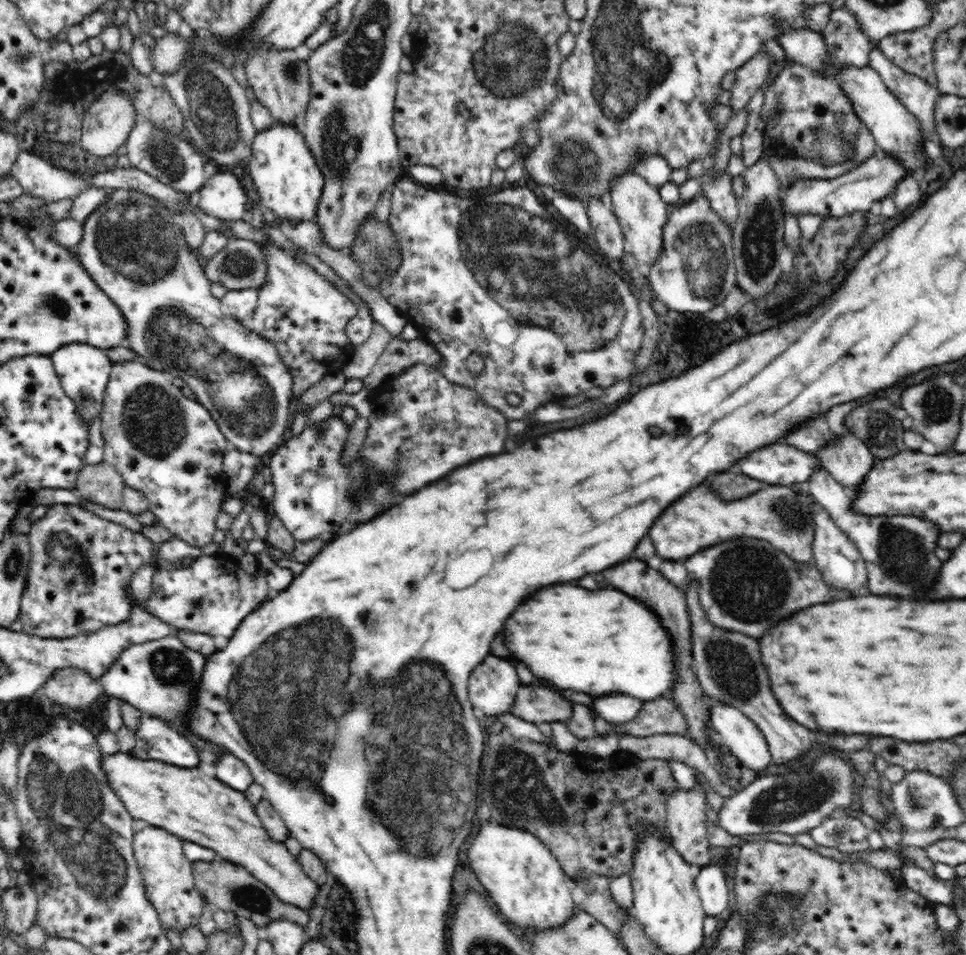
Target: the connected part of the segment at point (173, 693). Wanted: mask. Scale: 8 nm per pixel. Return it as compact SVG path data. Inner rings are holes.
M168 635L145 643L129 644L120 651L114 664L105 670L98 681L110 697L126 701L144 714L148 712L166 722L172 722L172 726L176 726L184 736L190 736L184 728L184 718L192 704L192 688L196 688L196 684L200 682L202 668L202 654L184 648L177 636Z

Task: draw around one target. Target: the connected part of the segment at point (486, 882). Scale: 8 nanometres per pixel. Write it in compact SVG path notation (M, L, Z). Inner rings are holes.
M489 820L480 826L467 855L490 901L510 925L517 924L525 933L552 930L564 926L574 914L577 905L564 882L565 873L548 845L534 833Z

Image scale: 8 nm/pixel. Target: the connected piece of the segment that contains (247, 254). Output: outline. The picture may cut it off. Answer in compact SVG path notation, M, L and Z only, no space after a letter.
M230 239L202 265L211 283L220 282L228 290L260 288L267 269L260 245L248 239Z

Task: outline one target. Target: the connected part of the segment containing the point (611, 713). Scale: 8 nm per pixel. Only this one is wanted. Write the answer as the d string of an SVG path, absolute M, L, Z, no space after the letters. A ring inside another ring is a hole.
M612 693L593 698L593 710L611 724L634 720L645 702L626 693Z

